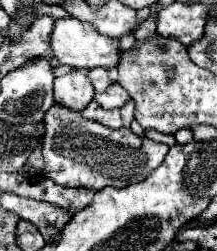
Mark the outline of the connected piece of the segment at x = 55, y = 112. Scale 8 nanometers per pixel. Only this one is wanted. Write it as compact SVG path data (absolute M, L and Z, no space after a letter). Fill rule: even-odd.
M57 104L47 110L43 122L45 136L41 146L45 158L45 176L61 186L83 186L91 190L103 190L107 186L125 188L143 182L169 152L169 146L153 142L149 138L141 138L129 128L111 130L83 118L81 112Z

